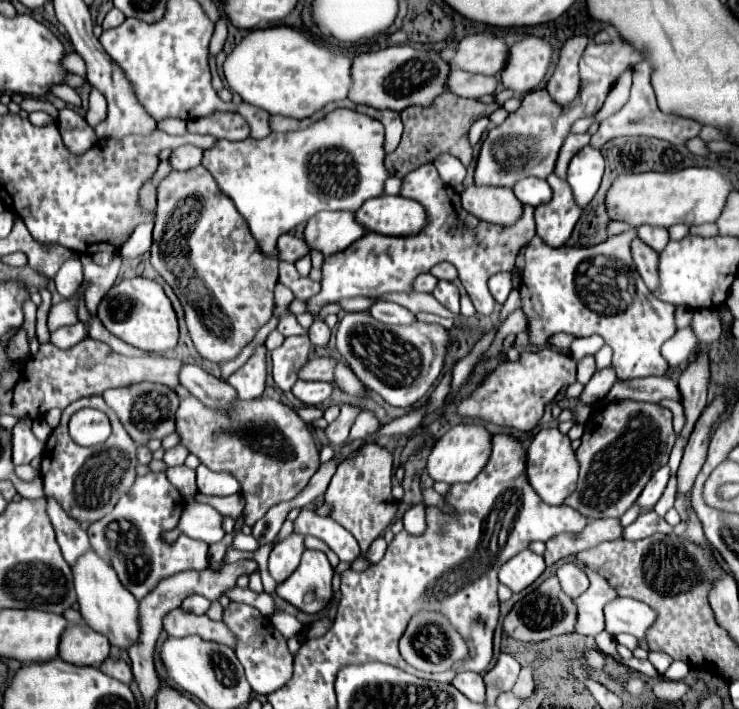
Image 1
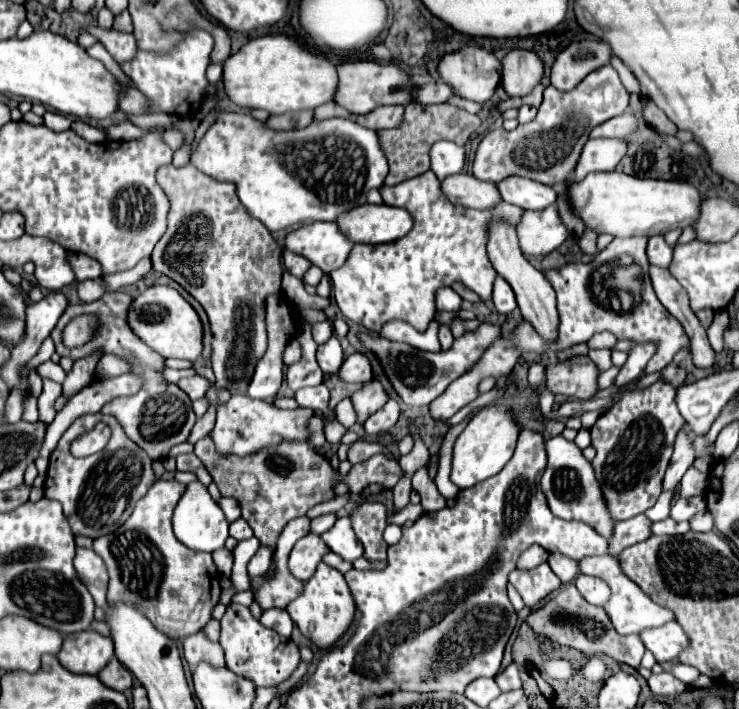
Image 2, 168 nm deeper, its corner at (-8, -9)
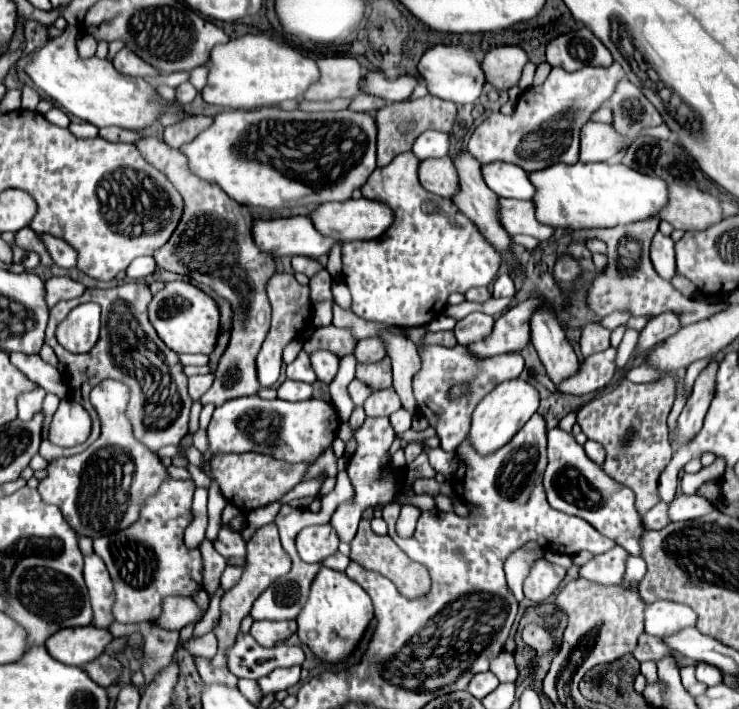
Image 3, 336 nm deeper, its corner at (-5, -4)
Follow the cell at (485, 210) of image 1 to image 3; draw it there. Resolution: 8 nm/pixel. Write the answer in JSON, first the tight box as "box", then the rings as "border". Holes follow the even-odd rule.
{"box":[419,157,459,197],"border":[[[449,157],[441,159],[425,159],[419,165],[419,181],[421,185],[441,197],[453,197],[453,193],[459,187],[457,181],[457,169],[453,167],[453,161]]]}

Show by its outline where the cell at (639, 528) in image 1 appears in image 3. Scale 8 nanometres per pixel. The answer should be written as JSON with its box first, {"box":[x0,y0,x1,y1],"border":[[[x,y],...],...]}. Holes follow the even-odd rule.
{"box":[669,495,715,521],"border":[[[679,495],[669,505],[669,517],[671,521],[689,521],[707,515],[713,509],[715,505],[701,495]]]}

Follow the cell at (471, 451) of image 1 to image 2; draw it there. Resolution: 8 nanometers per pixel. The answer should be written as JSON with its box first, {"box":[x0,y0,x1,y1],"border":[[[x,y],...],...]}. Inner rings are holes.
{"box":[450,406,520,488],"border":[[[488,406],[482,408],[464,428],[464,432],[456,438],[454,450],[452,450],[452,472],[450,480],[458,488],[472,488],[478,482],[484,482],[486,478],[498,474],[506,462],[512,458],[516,440],[518,440],[520,428],[516,426],[512,414],[506,406]]]}

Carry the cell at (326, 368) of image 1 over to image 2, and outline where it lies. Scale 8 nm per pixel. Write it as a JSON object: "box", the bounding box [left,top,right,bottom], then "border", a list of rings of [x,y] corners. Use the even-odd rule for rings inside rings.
{"box":[338,354,372,384],"border":[[[350,354],[338,370],[338,378],[348,384],[368,384],[372,380],[370,360],[364,354]]]}

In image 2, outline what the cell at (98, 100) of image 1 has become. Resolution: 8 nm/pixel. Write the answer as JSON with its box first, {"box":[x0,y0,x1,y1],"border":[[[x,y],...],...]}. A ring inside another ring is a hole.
{"box":[106,122,146,140],"border":[[[130,122],[112,124],[112,126],[106,128],[106,132],[108,132],[108,138],[110,140],[132,140],[132,138],[140,138],[142,134],[146,134],[146,132],[142,132],[140,128],[136,128]]]}

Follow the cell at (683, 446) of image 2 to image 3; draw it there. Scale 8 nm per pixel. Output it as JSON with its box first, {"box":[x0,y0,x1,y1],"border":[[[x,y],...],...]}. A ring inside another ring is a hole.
{"box":[675,359,719,445],"border":[[[711,359],[709,365],[695,379],[693,391],[691,391],[691,395],[689,395],[681,415],[679,415],[679,427],[675,431],[675,441],[679,445],[687,443],[697,433],[697,427],[701,427],[703,417],[705,417],[709,403],[713,399],[713,393],[715,393],[717,369],[719,369],[717,359]]]}

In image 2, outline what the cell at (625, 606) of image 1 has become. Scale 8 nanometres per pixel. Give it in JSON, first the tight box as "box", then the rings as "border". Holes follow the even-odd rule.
{"box":[638,622,688,662],"border":[[[666,622],[658,628],[646,628],[638,634],[644,642],[644,646],[654,654],[656,662],[674,662],[678,652],[686,648],[688,640],[684,636],[684,630],[676,622]]]}

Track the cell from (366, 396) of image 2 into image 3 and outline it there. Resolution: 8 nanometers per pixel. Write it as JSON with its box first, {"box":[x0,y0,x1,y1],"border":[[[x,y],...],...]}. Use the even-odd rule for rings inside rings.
{"box":[357,357,391,389],"border":[[[385,357],[377,363],[357,363],[357,379],[373,389],[385,389],[391,385],[391,359]]]}

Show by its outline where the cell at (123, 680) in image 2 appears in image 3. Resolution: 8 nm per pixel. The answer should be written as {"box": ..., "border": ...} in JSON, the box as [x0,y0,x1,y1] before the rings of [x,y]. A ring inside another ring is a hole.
{"box":[85,655,121,687],"border":[[[101,655],[99,659],[93,659],[91,663],[85,665],[85,673],[101,687],[109,687],[111,683],[119,681],[119,675],[121,675],[121,663],[115,659],[115,657],[109,657],[109,655]]]}

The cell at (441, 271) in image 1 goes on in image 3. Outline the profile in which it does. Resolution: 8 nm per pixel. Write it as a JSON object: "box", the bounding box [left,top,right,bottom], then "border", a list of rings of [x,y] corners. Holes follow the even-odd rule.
{"box":[465,287,491,303],"border":[[[475,287],[475,289],[471,289],[471,291],[467,291],[465,293],[465,297],[467,297],[467,301],[475,301],[475,303],[485,303],[491,295],[489,295],[489,291],[485,289],[485,287]]]}

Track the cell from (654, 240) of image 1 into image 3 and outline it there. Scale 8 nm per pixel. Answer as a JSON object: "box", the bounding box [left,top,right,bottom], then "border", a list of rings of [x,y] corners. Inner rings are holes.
{"box":[651,231,677,279],"border":[[[661,231],[653,237],[651,243],[651,261],[655,271],[663,277],[663,279],[671,279],[677,271],[675,271],[675,249],[673,249],[673,239],[665,237]]]}

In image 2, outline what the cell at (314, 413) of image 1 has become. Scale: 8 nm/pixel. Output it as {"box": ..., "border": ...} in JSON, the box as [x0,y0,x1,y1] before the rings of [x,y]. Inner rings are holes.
{"box":[324,418,346,444],"border":[[[324,418],[324,434],[326,434],[326,440],[328,440],[330,444],[338,444],[344,432],[346,432],[346,430],[344,430],[342,424],[338,424],[336,420]]]}

